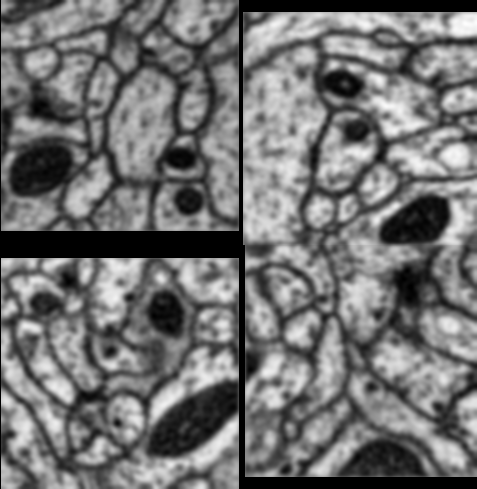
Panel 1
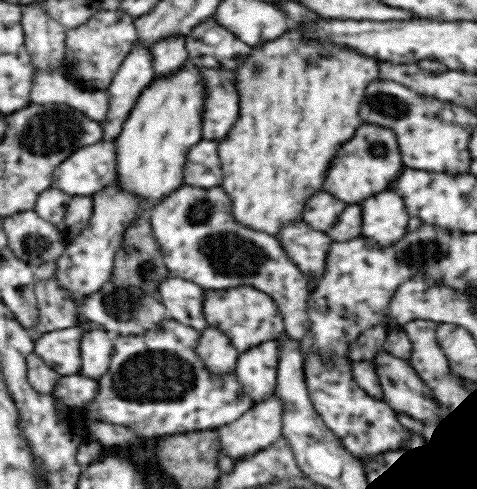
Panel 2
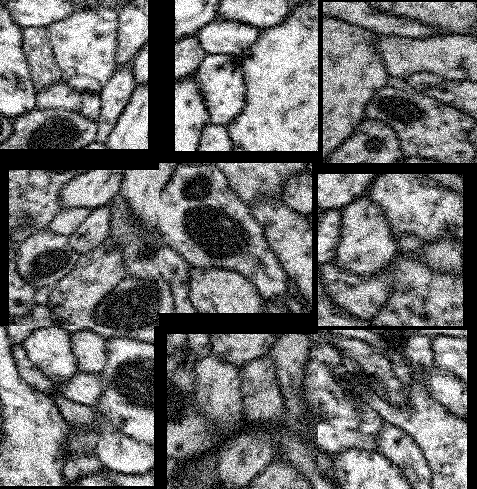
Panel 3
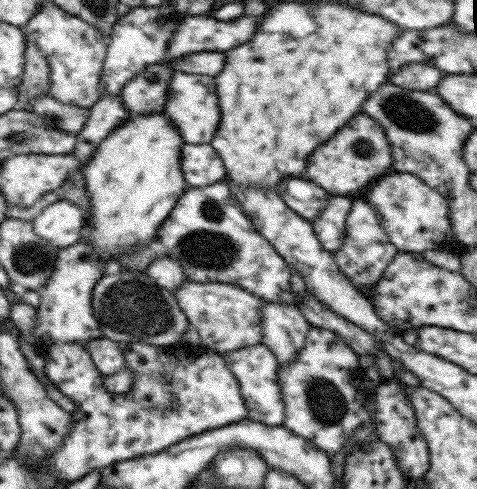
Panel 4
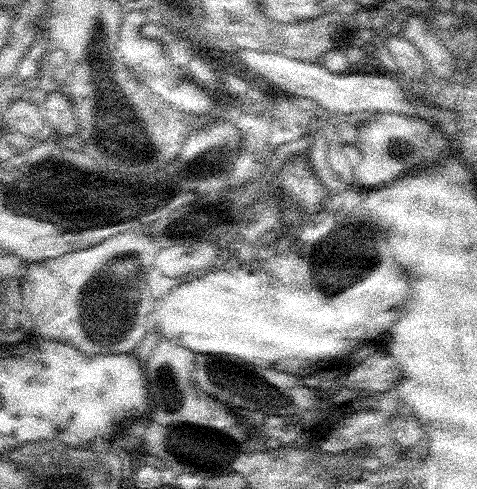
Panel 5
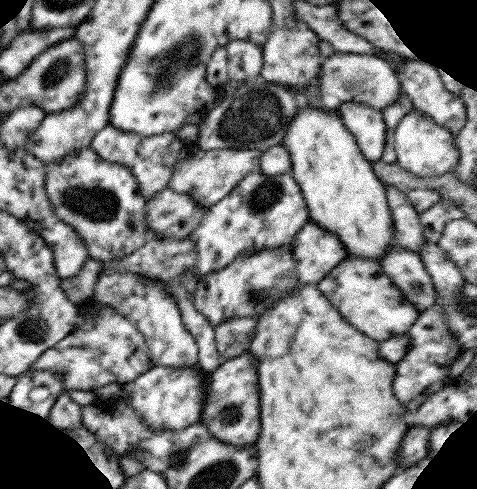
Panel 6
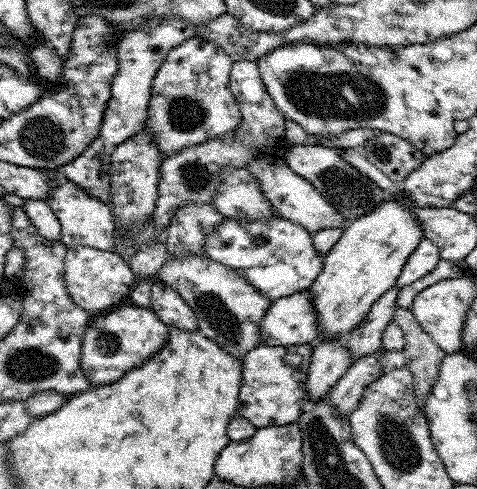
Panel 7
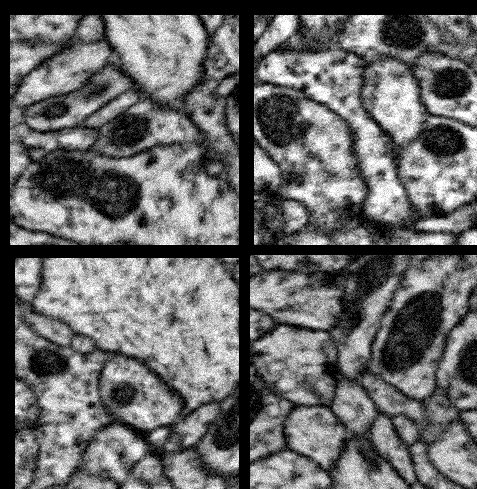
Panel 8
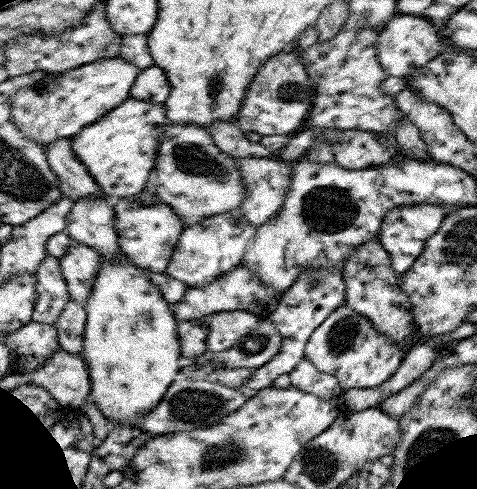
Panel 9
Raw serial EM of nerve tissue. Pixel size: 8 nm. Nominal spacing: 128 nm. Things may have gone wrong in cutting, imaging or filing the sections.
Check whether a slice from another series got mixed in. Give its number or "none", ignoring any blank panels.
5

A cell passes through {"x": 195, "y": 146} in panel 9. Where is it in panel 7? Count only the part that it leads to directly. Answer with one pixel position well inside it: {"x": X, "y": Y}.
{"x": 229, "y": 312}

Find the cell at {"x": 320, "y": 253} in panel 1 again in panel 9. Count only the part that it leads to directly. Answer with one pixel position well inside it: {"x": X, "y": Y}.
{"x": 206, "y": 252}

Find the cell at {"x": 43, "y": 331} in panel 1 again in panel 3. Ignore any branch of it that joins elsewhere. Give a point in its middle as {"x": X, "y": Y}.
{"x": 17, "y": 295}

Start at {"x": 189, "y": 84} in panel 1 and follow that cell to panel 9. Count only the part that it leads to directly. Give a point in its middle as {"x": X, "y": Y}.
{"x": 119, "y": 146}

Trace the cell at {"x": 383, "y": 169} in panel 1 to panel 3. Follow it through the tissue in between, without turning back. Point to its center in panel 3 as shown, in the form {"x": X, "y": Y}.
{"x": 365, "y": 249}

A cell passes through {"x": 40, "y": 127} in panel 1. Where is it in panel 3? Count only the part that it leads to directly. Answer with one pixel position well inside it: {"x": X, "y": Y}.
{"x": 61, "y": 97}

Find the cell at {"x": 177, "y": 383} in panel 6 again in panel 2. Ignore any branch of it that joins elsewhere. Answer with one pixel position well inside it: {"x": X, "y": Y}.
{"x": 457, "y": 203}

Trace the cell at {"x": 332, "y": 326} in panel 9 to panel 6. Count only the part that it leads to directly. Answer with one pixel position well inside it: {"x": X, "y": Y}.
{"x": 105, "y": 206}

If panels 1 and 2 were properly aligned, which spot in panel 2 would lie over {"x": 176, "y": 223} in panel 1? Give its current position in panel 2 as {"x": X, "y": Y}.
{"x": 176, "y": 226}

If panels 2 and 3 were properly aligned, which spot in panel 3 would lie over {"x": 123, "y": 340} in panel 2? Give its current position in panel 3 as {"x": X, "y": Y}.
{"x": 115, "y": 340}

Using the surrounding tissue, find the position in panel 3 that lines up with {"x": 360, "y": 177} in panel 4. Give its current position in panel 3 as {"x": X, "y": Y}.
{"x": 348, "y": 182}

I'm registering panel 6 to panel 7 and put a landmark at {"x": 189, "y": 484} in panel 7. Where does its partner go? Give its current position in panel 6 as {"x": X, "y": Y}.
{"x": 399, "y": 419}

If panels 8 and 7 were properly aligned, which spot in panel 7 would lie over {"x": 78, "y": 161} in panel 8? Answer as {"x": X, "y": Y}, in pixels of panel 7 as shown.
{"x": 331, "y": 115}

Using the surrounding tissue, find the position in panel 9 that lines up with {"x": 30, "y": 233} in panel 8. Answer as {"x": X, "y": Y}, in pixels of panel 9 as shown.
{"x": 325, "y": 433}

